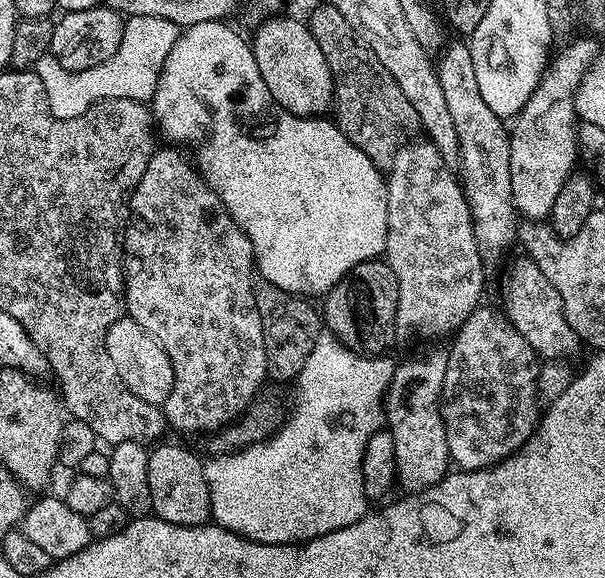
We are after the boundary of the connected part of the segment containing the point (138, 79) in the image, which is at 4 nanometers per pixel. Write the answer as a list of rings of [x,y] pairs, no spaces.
[[[130,16],[125,20],[123,38],[119,50],[107,62],[91,66],[91,70],[69,72],[52,54],[39,58],[35,66],[37,77],[43,82],[49,99],[49,111],[55,118],[70,120],[95,104],[111,100],[152,101],[163,62],[175,46],[179,35],[179,26],[170,20],[158,16]]]

